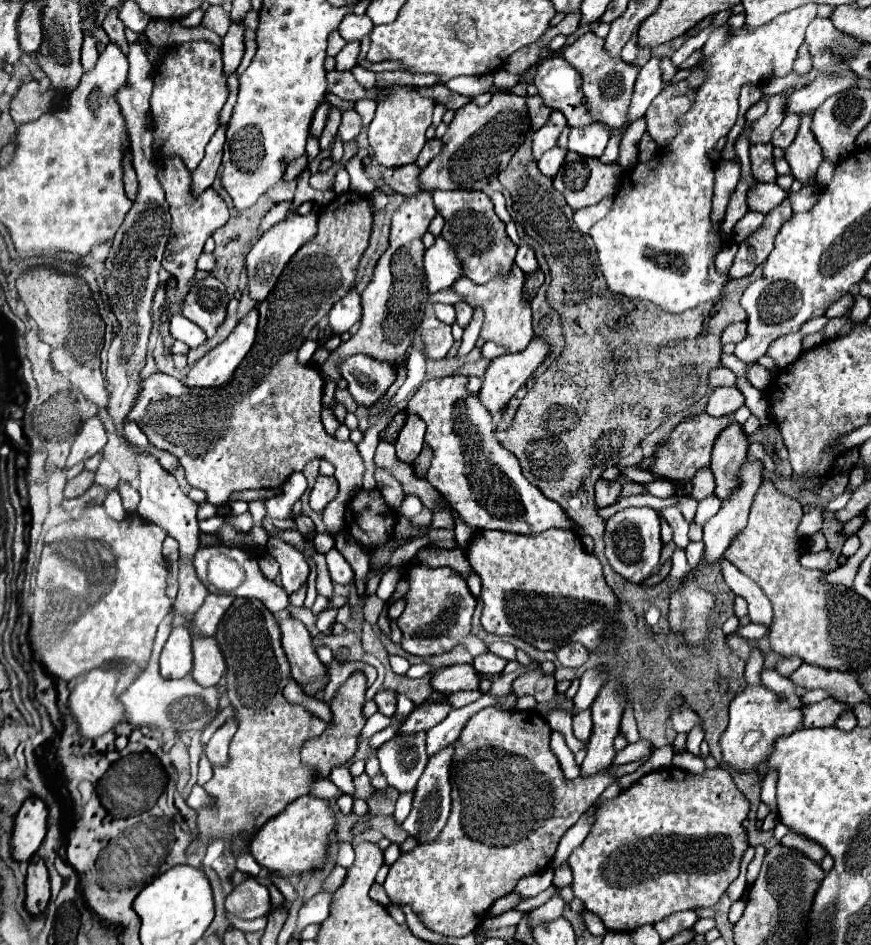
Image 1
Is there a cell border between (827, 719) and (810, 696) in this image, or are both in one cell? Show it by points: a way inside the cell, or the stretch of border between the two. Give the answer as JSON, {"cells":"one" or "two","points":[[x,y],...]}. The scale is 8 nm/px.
{"cells":"two","points":[[803,706],[820,703],[820,701],[823,701],[824,699],[829,699],[832,696]]}

